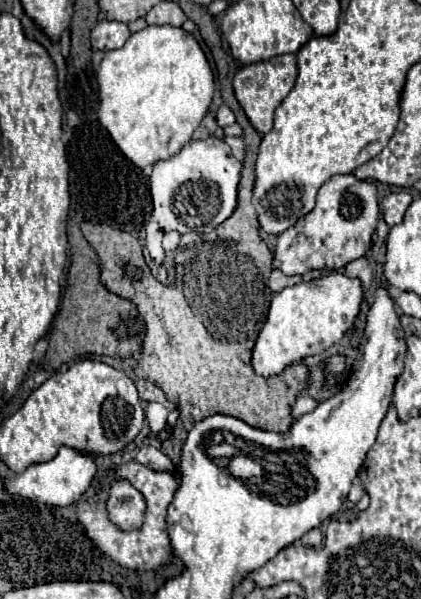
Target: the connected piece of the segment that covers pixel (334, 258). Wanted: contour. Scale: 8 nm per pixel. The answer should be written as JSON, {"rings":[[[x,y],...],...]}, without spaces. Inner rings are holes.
{"rings":[[[337,175],[317,193],[317,205],[293,227],[277,237],[273,267],[285,275],[303,275],[307,271],[339,271],[347,263],[367,255],[379,221],[377,189],[355,175]]]}

